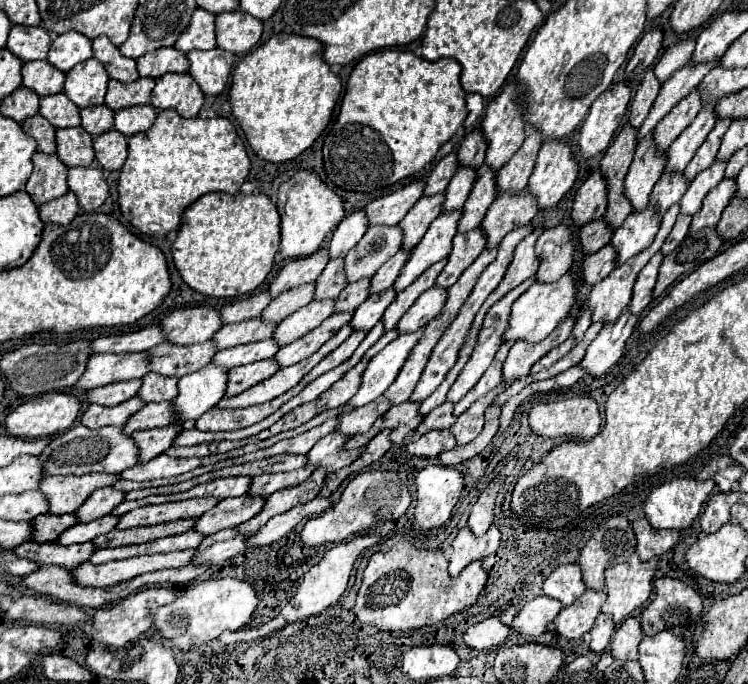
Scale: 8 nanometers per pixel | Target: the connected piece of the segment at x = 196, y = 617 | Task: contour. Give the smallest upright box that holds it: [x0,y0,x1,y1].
[153,578,259,650]

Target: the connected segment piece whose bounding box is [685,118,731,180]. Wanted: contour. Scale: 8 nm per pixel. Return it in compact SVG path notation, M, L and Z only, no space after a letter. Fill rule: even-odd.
M723 118L723 120L719 120L719 122L715 124L715 128L709 132L707 140L701 144L701 148L695 152L693 160L691 160L689 166L685 168L685 176L687 176L687 180L695 178L701 170L705 170L709 164L715 162L715 156L717 156L717 150L719 150L721 138L723 138L725 130L729 128L729 124L731 124L731 122L727 122L727 118Z

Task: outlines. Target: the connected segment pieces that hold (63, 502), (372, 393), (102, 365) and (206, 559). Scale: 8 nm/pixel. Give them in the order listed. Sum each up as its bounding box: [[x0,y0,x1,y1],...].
[[39,474,121,514],[349,328,423,406],[75,352,149,390],[193,528,253,566]]

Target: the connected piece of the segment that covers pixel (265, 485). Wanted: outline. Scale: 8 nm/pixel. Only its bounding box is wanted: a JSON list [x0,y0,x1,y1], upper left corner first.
[249,466,313,496]

